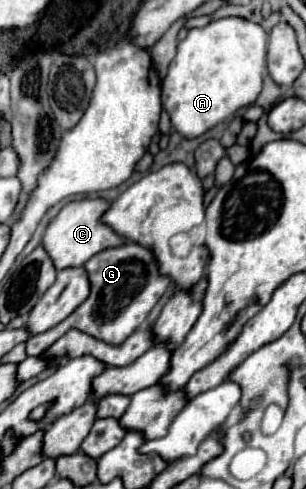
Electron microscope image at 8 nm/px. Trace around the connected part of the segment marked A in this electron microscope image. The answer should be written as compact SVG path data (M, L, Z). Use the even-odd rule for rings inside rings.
M243 17L215 19L201 29L191 29L177 45L177 55L169 63L161 85L161 101L169 113L171 127L193 139L231 119L237 109L253 105L263 85L265 53L267 33L259 23Z

